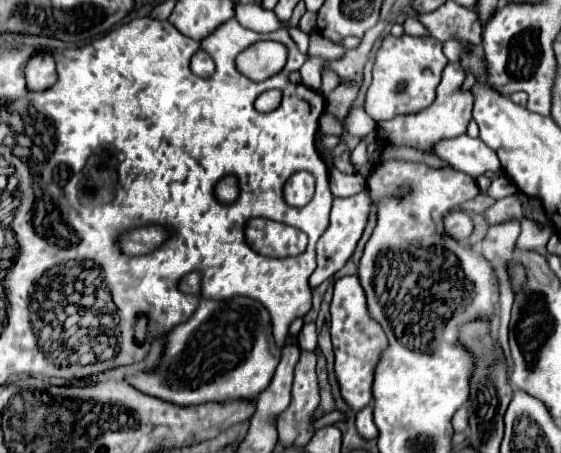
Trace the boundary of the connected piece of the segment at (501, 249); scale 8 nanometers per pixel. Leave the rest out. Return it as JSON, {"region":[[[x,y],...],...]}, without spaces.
{"region":[[[507,221],[507,223],[495,225],[493,229],[489,229],[487,235],[485,235],[485,239],[483,239],[483,245],[481,245],[481,249],[483,249],[483,257],[485,257],[487,261],[491,261],[493,269],[495,269],[495,273],[497,273],[497,279],[499,279],[499,291],[501,291],[501,301],[499,301],[499,317],[501,317],[499,345],[501,345],[505,355],[505,361],[507,361],[509,381],[510,375],[513,372],[513,360],[511,359],[511,351],[509,347],[509,313],[511,313],[511,305],[513,305],[513,297],[515,297],[515,293],[513,293],[513,287],[511,287],[511,281],[509,281],[509,273],[507,273],[507,271],[509,271],[509,265],[515,261],[513,251],[515,251],[515,241],[517,241],[517,237],[519,237],[519,221]]]}

